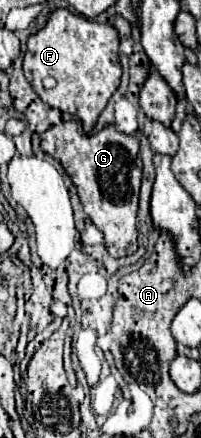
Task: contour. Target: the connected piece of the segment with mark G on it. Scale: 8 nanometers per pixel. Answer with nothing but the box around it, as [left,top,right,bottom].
[41,120,141,258]

